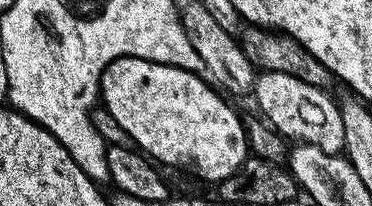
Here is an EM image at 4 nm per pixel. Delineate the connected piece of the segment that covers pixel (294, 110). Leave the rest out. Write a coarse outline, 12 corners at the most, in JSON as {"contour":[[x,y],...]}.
{"contour":[[261,71],[251,92],[286,140],[341,155],[328,90]]}

